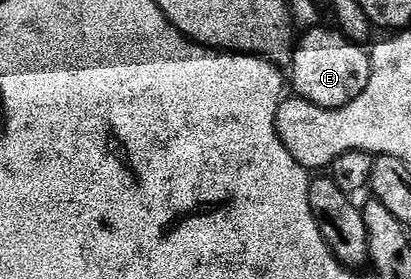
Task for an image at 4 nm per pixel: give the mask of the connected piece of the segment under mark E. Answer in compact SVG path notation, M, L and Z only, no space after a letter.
M316 26L306 33L307 36L298 41L297 47L291 57L289 65L289 84L295 87L294 95L300 100L308 100L322 108L340 108L353 98L357 98L369 86L369 74L371 73L371 57L368 49L362 43L348 40L342 32Z

